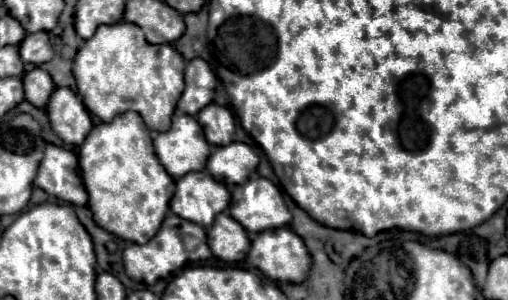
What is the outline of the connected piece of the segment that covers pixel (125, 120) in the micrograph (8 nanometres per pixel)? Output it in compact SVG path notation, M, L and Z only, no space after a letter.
M126 111L114 117L112 123L100 123L88 133L86 141L80 145L80 171L82 171L82 179L84 179L84 187L88 189L88 207L94 213L94 221L118 235L120 239L132 241L132 243L148 243L160 229L166 211L168 211L168 203L174 195L174 179L166 173L166 169L160 165L156 153L154 153L154 145L152 145L152 137L150 137L150 129L144 125L142 117L136 111Z

